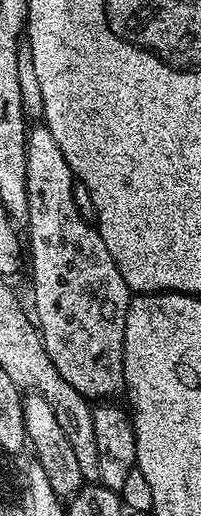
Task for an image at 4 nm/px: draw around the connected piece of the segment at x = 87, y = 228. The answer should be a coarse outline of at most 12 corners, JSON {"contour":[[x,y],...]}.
{"contour":[[45,126],[27,134],[33,316],[57,374],[122,397],[133,299]]}

